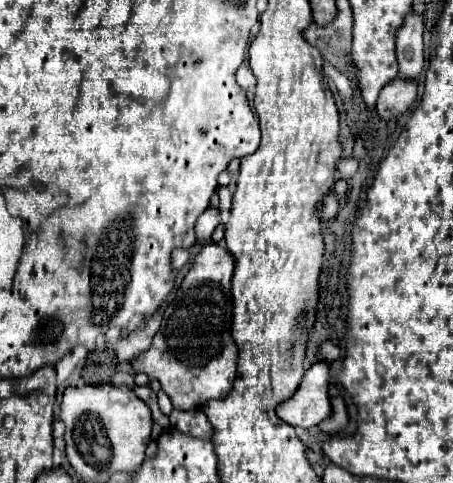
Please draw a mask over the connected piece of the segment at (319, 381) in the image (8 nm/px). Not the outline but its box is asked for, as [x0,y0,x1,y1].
[276,362,330,428]

